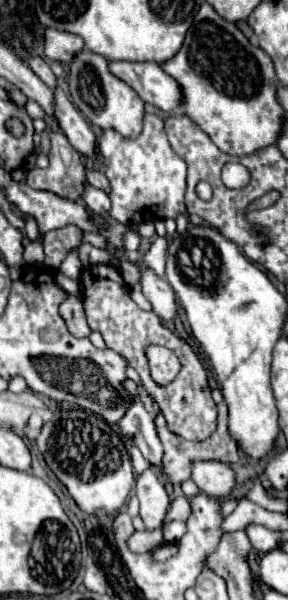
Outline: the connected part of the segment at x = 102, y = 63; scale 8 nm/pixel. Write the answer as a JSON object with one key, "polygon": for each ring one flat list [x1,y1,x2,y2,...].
{"polygon":[[82,50,76,54,70,66,70,94,74,106,98,128,112,128,126,138,136,138,140,134,144,102,128,84,108,72,108,60,104,56,90,50]]}

